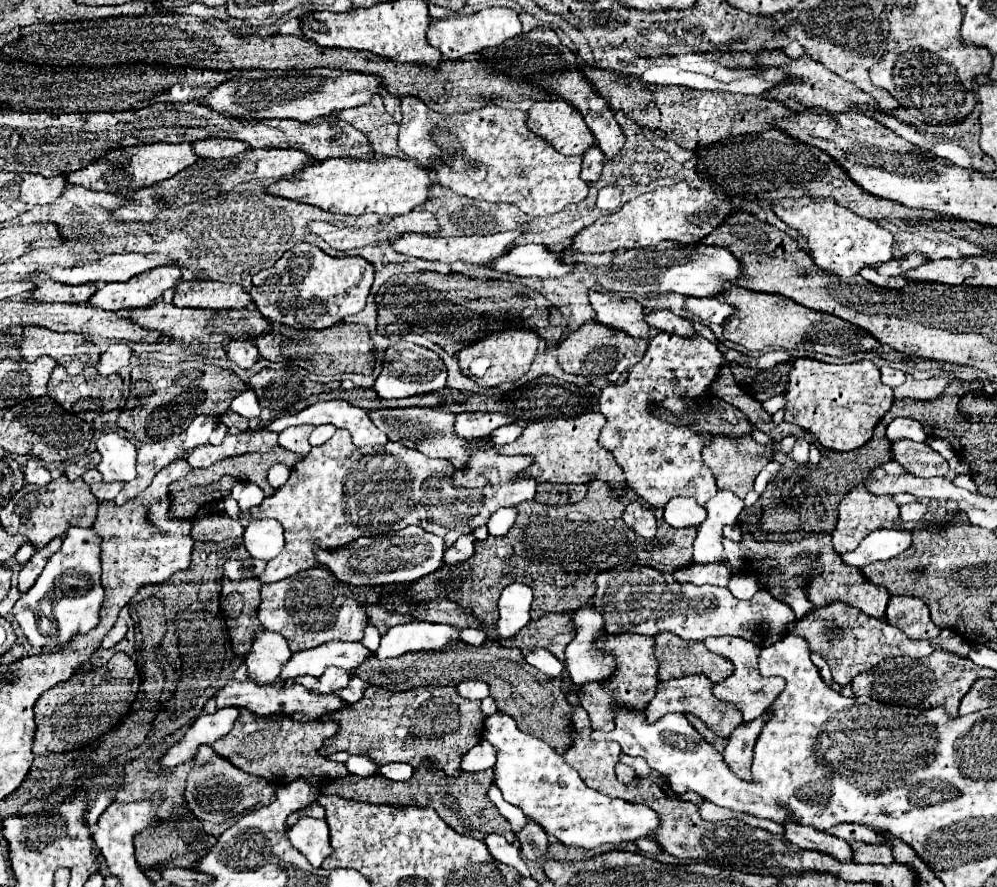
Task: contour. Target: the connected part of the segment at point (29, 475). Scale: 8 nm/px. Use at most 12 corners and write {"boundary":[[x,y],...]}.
{"boundary":[[29,459],[23,473],[27,483],[45,487],[49,471],[37,459]]}

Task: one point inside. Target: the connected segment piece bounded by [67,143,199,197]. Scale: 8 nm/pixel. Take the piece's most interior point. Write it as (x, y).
(125, 171)

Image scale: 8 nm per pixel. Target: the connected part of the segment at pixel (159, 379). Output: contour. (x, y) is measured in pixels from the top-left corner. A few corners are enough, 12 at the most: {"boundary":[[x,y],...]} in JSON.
{"boundary":[[213,363],[131,369],[117,425],[139,441],[227,411],[245,387]]}

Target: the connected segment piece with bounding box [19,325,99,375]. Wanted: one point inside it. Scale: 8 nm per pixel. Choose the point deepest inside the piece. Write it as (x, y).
(72, 349)

